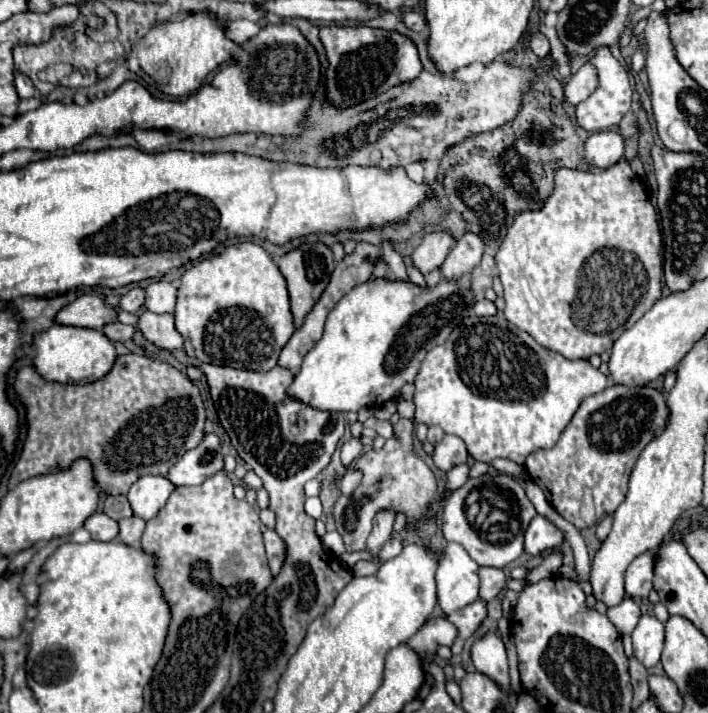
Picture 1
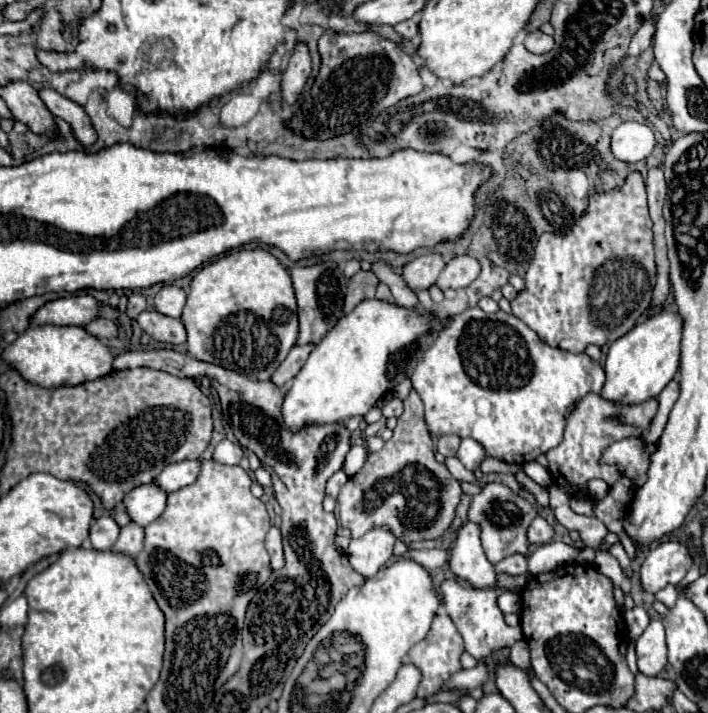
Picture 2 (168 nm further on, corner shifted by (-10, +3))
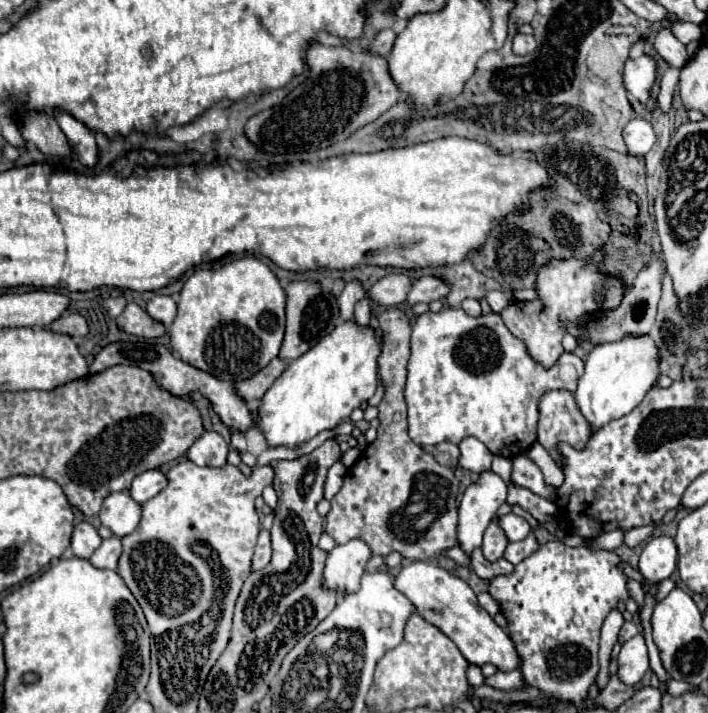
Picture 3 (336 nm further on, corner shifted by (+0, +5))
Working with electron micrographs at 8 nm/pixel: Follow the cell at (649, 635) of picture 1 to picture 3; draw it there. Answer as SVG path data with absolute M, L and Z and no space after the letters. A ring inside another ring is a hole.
M638 633L636 637L628 639L622 645L622 651L618 655L618 675L624 683L636 685L648 669L650 669L648 649L646 649L642 633Z

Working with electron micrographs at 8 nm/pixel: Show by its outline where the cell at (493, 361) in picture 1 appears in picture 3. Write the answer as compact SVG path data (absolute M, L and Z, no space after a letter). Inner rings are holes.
M446 307L438 313L424 313L416 319L412 329L412 355L408 361L408 381L406 381L406 405L408 405L408 425L414 443L426 447L442 441L460 443L464 437L474 435L480 439L494 455L514 459L528 451L536 443L538 427L538 405L540 395L552 389L576 391L576 383L584 375L584 363L574 353L562 353L562 357L552 367L540 367L524 347L522 339L516 339L504 325L502 317L496 313L472 317L464 309Z

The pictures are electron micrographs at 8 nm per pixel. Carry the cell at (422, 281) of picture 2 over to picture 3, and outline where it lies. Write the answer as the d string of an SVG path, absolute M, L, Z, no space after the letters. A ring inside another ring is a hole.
M400 271L382 277L372 289L368 289L368 299L382 307L400 307L406 303L412 279Z

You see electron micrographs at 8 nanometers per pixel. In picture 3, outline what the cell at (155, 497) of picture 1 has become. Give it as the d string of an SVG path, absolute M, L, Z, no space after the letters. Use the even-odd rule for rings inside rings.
M118 491L112 493L104 499L102 511L100 511L100 521L102 525L110 527L116 537L130 535L142 517L142 505L136 503L128 491Z

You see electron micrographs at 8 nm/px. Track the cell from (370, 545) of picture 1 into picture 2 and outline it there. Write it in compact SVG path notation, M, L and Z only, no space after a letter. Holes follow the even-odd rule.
M372 529L360 539L352 539L350 547L346 549L346 555L350 559L350 565L360 575L374 577L380 567L384 567L392 559L392 547L394 547L394 535L386 529Z

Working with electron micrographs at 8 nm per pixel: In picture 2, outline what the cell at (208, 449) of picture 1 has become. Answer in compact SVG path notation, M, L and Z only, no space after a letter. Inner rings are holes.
M182 461L182 463L166 465L166 469L162 469L162 473L154 479L154 483L166 493L178 491L196 481L198 465L200 465L198 461Z

